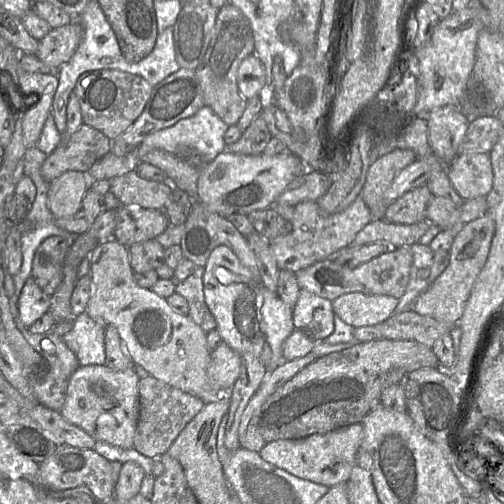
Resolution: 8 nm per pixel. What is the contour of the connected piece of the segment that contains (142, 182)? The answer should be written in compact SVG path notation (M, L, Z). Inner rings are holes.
M135 170L110 179L110 191L119 205L164 211L169 204L173 186L138 175Z

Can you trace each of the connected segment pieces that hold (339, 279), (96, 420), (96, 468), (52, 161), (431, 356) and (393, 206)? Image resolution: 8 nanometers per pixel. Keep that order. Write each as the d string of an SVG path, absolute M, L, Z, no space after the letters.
M410 246L393 248L355 268L322 260L295 273L300 289L305 289L330 301L347 293L361 292L368 295L388 295L401 298L410 277L413 255Z
M105 365L80 366L71 376L61 415L96 441L133 448L139 419L139 377L133 369L114 371Z
M60 445L55 452L39 464L39 482L50 491L63 491L77 487L91 491L96 502L111 502L122 463L110 464L93 449Z
M83 124L64 140L41 167L43 178L51 183L64 172L87 172L90 167L111 151L112 140L101 131Z
M372 340L330 353L307 365L266 399L259 411L258 430L265 442L270 443L325 434L350 424L362 423L365 417L381 404L381 393L385 388L399 384L409 372L430 367L440 367L432 347L413 340Z
M424 184L407 191L389 204L383 219L393 224L414 224L426 219L427 205L432 197Z

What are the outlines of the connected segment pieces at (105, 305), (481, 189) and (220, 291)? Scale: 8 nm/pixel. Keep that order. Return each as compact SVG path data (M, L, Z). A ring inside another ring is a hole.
M110 238L98 243L89 253L88 259L92 295L86 312L93 320L103 326L116 328L134 364L141 366L150 376L183 392L192 394L202 399L204 403L219 400L220 397L227 397L229 392L222 392L214 387L207 375L211 355L207 345L207 333L189 315L184 316L174 312L166 299L156 295L151 289L141 288L135 283L128 247L114 238Z
M459 153L454 161L446 166L447 176L463 200L485 197L492 188L493 170L489 153Z
M219 245L213 249L204 268L203 283L205 302L216 319L216 329L222 341L241 356L245 353L254 355L269 369L286 362L282 355L282 345L295 329L292 309L282 301L277 293L271 292L262 282L256 280L251 271L241 263L229 247Z

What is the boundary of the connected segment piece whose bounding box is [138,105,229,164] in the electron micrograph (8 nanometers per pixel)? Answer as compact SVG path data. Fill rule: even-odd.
M204 105L194 115L183 118L170 127L149 134L139 145L138 152L161 149L184 159L198 156L203 163L207 164L225 151L224 134L228 127L229 125L219 118L209 106Z

